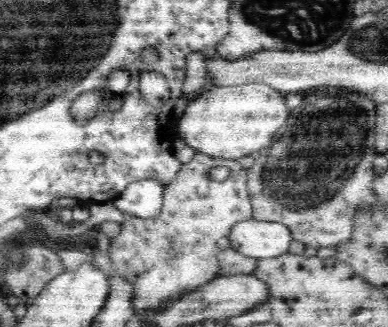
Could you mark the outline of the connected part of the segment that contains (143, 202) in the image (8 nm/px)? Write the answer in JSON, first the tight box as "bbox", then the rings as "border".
{"bbox":[113,179,165,218],"border":[[[142,179],[132,182],[113,202],[121,213],[134,217],[152,218],[160,214],[165,186],[156,179]]]}

